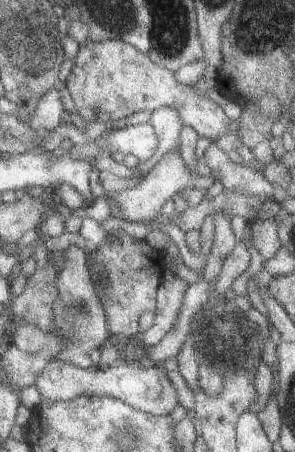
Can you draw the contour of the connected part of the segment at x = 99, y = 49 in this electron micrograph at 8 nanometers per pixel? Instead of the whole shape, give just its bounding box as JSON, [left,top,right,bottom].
[65,40,232,141]

